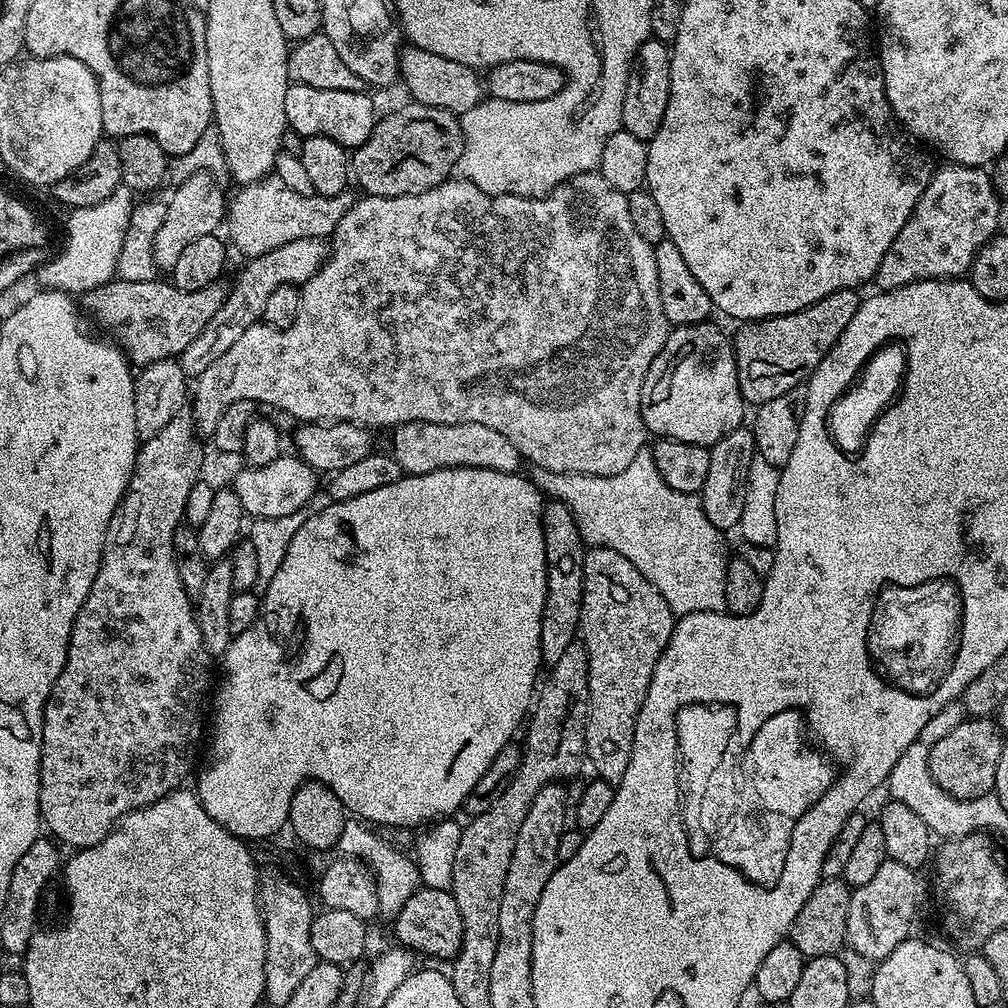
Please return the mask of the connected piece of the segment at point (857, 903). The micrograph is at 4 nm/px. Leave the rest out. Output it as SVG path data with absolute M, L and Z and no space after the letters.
M887 859L874 873L874 878L863 886L852 889L850 914L846 918L846 944L863 958L879 962L913 935L912 919L916 916L916 903L920 900L920 880L915 871L902 862Z

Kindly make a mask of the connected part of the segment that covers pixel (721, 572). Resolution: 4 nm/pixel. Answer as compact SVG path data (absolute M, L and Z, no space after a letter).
M645 446L634 454L634 462L613 476L591 476L581 472L551 472L545 467L531 464L526 470L526 480L545 497L561 500L574 514L580 536L585 545L594 548L618 550L622 558L634 562L634 566L666 598L673 617L679 618L695 612L724 612L726 609L726 570L730 553L724 545L725 533L706 518L699 495L670 490L654 466L651 447Z

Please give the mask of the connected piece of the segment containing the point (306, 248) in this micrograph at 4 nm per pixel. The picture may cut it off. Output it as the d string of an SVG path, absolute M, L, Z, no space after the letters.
M310 237L297 238L269 253L251 257L246 263L248 265L241 270L236 285L231 285L226 302L218 314L214 314L214 318L206 322L206 330L202 330L202 334L198 334L198 338L194 338L194 342L180 352L178 363L185 376L195 378L202 374L202 370L210 370L210 365L218 362L218 358L222 358L222 354L226 354L226 350L230 350L230 346L234 346L234 342L246 334L248 327L263 317L270 294L274 294L278 286L303 286L310 278L314 278L327 262L329 251L329 245L323 239Z

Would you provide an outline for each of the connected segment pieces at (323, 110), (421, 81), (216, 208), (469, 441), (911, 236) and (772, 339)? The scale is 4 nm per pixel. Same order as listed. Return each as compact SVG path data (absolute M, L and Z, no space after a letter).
M289 83L286 90L286 122L298 135L334 138L343 148L355 150L370 138L378 119L376 104L361 90L318 90L318 86Z
M408 46L401 51L400 54L400 75L399 79L404 80L404 84L408 87L408 92L415 103L422 106L434 106L435 108L445 108L453 114L472 114L476 107L480 104L480 99L485 99L486 88L482 83L482 76L479 71L470 66L466 66L462 62L450 62L450 58L442 58L442 54L434 54L430 50L422 50L415 46Z
M196 172L193 176L181 179L176 193L167 198L165 221L162 222L153 244L153 258L157 269L171 270L174 262L178 262L182 250L186 250L186 246L190 246L194 238L211 236L217 231L219 224L221 227L226 216L226 198L224 202L224 192L216 180L219 179L211 172Z
M410 422L399 425L392 434L390 455L401 473L409 476L430 474L443 468L489 468L498 470L501 474L516 474L521 471L522 457L510 438L498 434L498 430L490 430L490 426L478 426L478 422Z
M945 163L945 168L936 168L928 179L922 198L914 206L906 226L898 230L898 238L890 242L890 250L882 258L874 277L877 289L889 292L919 280L946 280L960 278L971 269L978 250L989 238L997 235L1000 224L1001 197L993 184L993 177L983 167L971 168L965 164Z
M843 288L794 314L741 323L736 336L734 332L734 347L745 405L759 406L801 387L838 338L842 338L842 330L850 326L850 318L854 318L861 299L857 289Z

